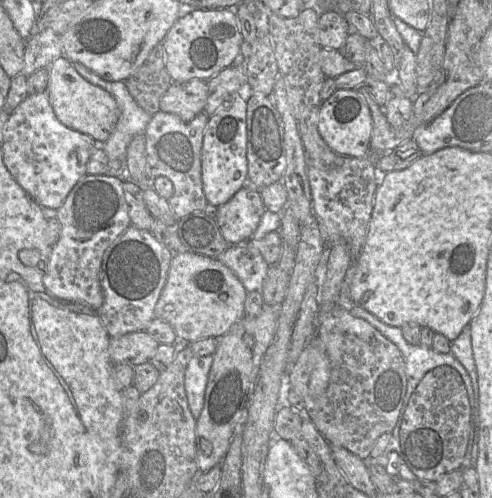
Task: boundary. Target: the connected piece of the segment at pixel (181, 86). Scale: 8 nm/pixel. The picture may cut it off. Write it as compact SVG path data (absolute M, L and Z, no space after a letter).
M192 79L173 82L160 99L160 111L175 114L190 122L204 111L208 93L207 81Z

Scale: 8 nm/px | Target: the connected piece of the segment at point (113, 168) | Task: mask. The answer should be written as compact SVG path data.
M74 62L72 65L86 81L107 91L117 102L120 116L112 134L104 142L103 148L108 157L108 173L106 175L127 177L127 147L135 136L145 134L146 127L152 116L136 103L123 81L104 80L81 63Z

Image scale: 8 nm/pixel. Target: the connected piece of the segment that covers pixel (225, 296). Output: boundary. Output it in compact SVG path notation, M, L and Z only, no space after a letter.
M175 253L154 313L173 327L181 342L220 338L245 316L247 293L235 273L217 258Z

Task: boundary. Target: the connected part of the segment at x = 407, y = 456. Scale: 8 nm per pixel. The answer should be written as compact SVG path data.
M447 365L432 369L417 385L406 409L400 427L402 459L418 479L437 482L446 474L472 467L469 466L469 459L471 455L471 440L474 439L476 439L474 404L471 405L460 374Z

